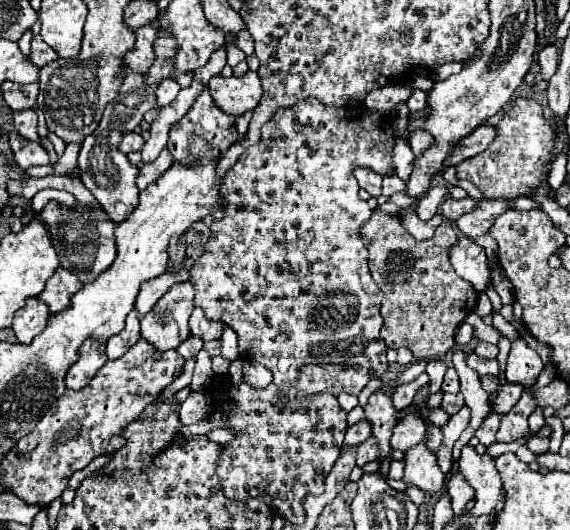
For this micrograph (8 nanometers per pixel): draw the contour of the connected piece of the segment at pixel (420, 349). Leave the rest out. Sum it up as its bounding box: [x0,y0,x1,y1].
[360,210,478,360]

